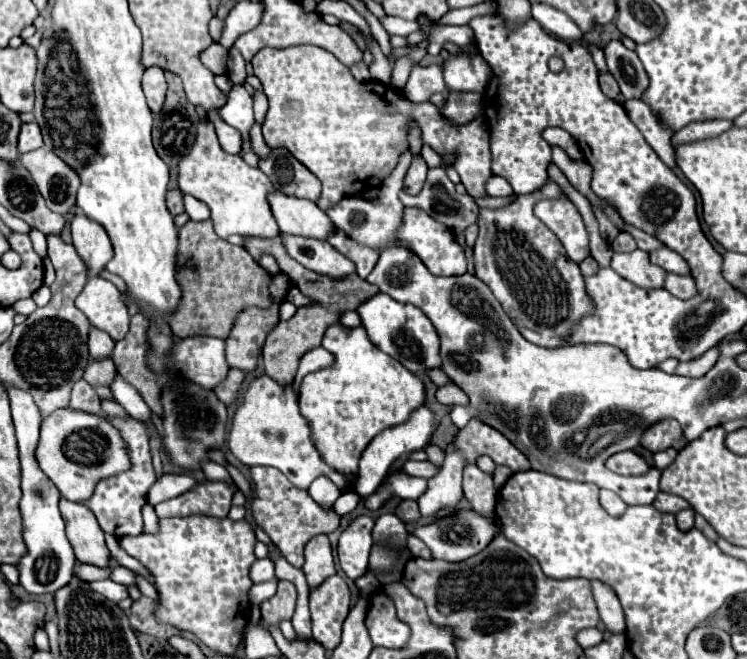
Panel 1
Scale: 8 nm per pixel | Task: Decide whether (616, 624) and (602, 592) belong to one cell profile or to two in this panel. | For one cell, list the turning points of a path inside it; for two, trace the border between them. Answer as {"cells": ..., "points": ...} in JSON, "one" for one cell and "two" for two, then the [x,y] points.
{"cells":"one","points":[[608,615]]}

